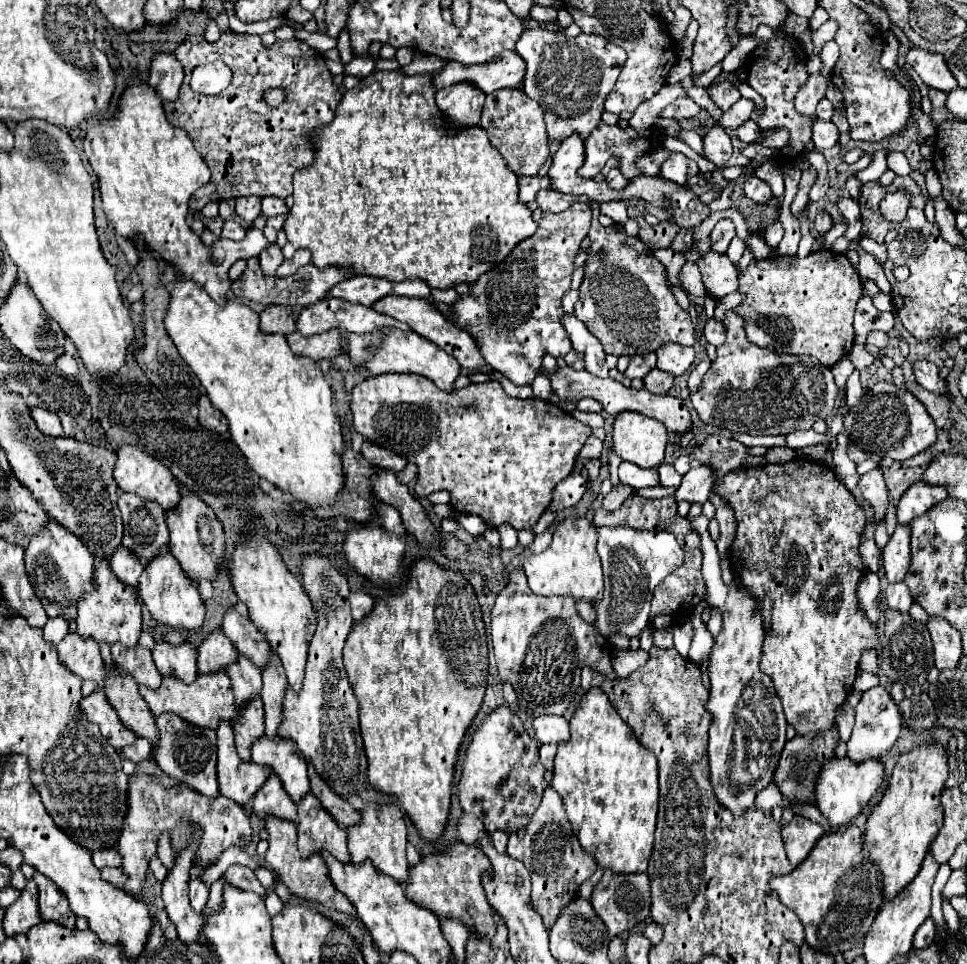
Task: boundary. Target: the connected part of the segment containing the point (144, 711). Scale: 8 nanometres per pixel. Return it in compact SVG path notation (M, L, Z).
M113 666L111 674L105 676L105 696L115 708L119 720L139 738L147 738L155 748L159 730L147 702L137 690L137 682L133 682L133 678L121 678L121 674L117 674L117 668Z

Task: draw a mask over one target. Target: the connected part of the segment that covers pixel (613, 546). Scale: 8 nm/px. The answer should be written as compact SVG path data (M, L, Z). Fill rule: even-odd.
M599 526L597 528L599 556L605 576L605 594L603 600L595 604L597 610L597 632L601 636L625 634L629 638L641 636L649 624L649 608L655 586L671 574L683 562L683 550L665 530L635 530L627 526Z

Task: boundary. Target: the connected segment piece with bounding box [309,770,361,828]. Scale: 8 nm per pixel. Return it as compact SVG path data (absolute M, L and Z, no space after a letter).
M309 770L309 778L311 778L311 794L319 798L321 806L333 816L333 820L341 828L349 828L349 826L355 826L361 822L361 810L359 808L351 806L347 800L333 794L329 790L329 786L325 786L321 782L321 778L317 778L317 774L313 774L313 770Z

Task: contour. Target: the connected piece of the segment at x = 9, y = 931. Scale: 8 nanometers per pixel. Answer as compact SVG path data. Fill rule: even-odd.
M33 880L27 882L27 888L21 892L19 900L11 904L3 918L3 928L7 938L15 938L17 934L27 934L29 928L41 924L39 902L37 902L37 884Z

